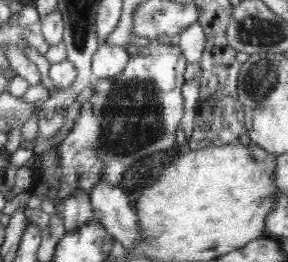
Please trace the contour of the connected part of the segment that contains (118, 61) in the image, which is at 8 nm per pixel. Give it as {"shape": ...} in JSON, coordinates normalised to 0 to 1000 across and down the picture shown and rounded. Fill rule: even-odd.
{"shape":[[[361,164],[326,202],[316,267],[344,302],[378,298],[420,282],[451,229],[431,179]]]}

